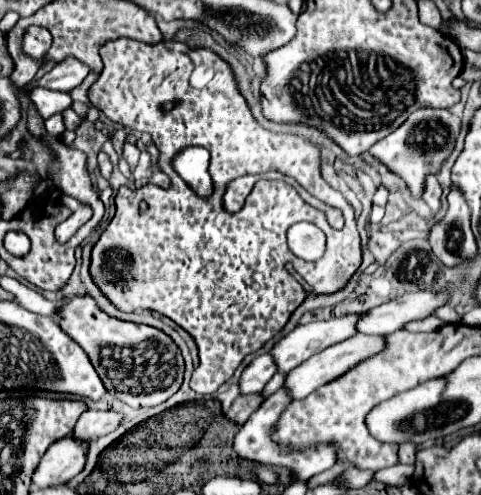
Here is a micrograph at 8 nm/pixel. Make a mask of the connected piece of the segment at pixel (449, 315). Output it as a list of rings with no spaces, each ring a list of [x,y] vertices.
[[[442,306],[442,310],[434,310],[434,316],[436,318],[440,318],[440,320],[444,320],[446,324],[448,322],[460,322],[460,314],[454,310],[454,308],[450,308],[450,306]]]

